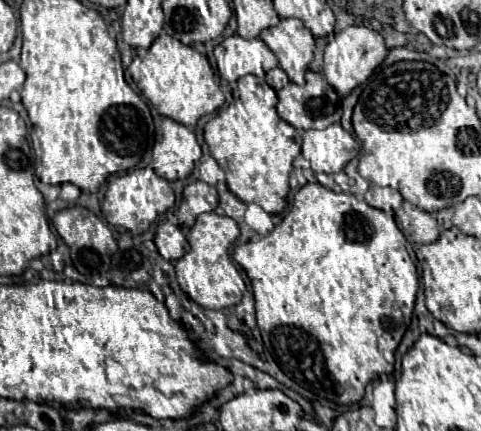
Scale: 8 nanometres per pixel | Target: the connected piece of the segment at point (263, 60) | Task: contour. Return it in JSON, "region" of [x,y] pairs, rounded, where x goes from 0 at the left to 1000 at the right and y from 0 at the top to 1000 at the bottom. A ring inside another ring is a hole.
{"region":[[[499,81],[470,86],[462,100],[453,100],[445,109],[445,132],[462,183],[474,193],[486,193],[516,169],[549,179],[553,165],[580,148],[574,128],[545,90],[516,95]]]}

